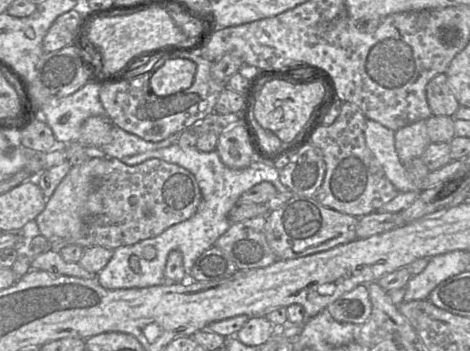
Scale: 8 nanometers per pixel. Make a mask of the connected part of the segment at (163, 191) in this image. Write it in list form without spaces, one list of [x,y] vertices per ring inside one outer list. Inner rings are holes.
[[[106,157],[106,173],[97,183],[102,199],[102,211],[89,215],[82,229],[71,238],[49,240],[51,249],[61,245],[83,248],[103,246],[114,250],[160,235],[170,226],[192,217],[197,211],[202,194],[195,176],[187,169],[160,159],[149,159],[129,166],[117,158]]]

